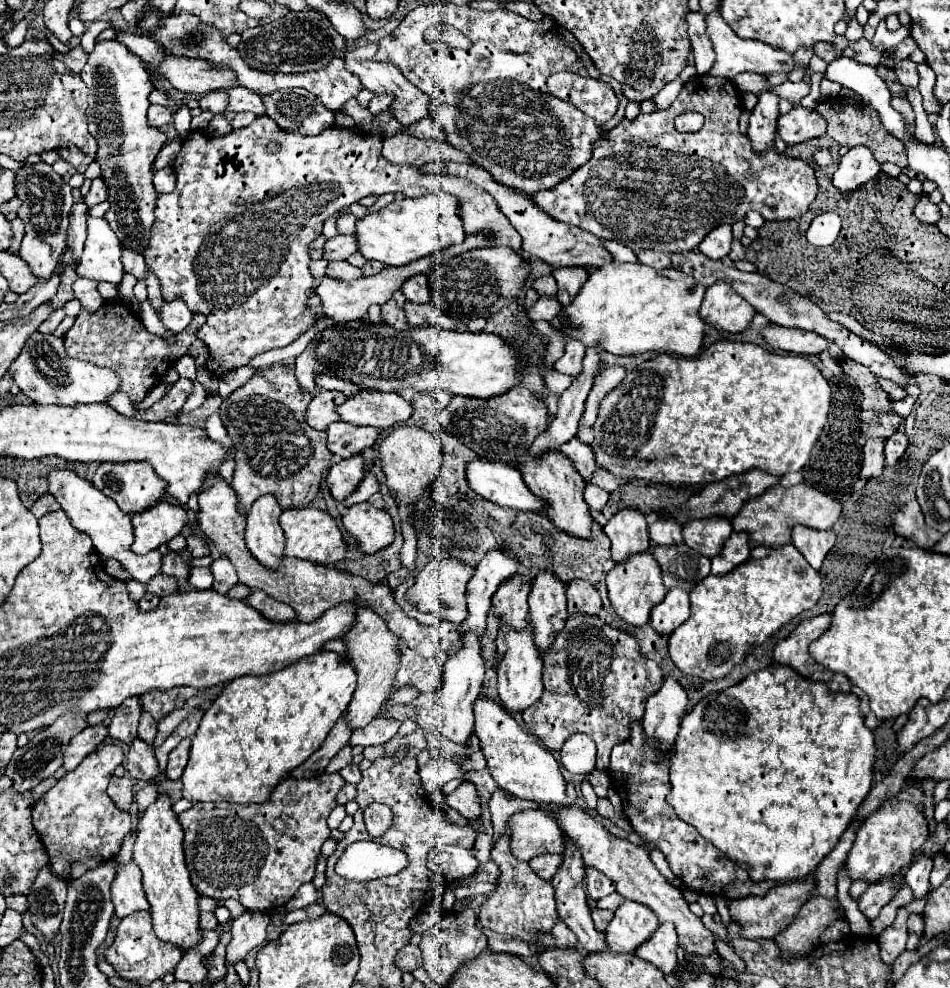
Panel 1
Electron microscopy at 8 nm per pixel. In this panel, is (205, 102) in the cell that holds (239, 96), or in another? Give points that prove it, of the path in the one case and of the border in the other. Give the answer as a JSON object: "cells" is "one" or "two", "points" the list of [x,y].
{"cells":"two","points":[[221,114],[222,112],[225,112],[227,108],[229,108],[230,97],[228,90]]}

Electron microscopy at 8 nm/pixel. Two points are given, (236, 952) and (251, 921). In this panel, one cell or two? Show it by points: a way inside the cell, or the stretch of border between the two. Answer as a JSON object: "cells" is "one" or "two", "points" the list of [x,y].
{"cells":"one","points":[[251,939]]}

